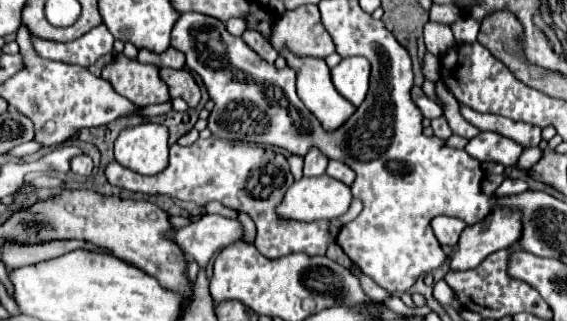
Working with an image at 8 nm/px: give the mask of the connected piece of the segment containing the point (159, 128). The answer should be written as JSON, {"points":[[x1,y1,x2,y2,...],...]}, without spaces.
{"points":[[157,122,127,126,115,140,115,160,139,174,157,174,167,166,169,128]]}

